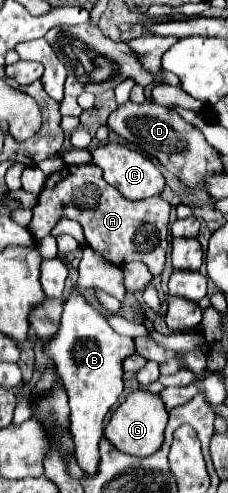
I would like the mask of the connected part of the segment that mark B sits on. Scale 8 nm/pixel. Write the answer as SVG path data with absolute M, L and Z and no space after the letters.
M72 295L64 305L60 331L44 345L44 353L54 361L70 397L70 431L74 437L76 461L80 469L84 469L86 477L94 477L100 461L98 443L104 435L102 423L106 413L118 403L118 397L124 391L122 363L134 353L134 341L130 337L118 335L108 325L106 317L90 307L82 295Z

